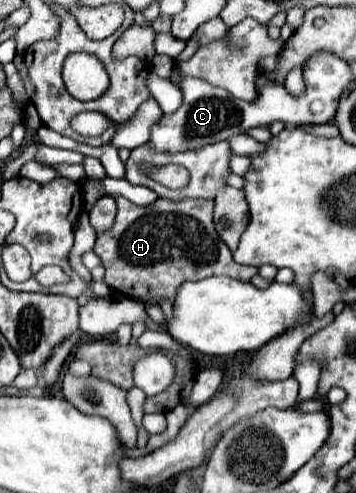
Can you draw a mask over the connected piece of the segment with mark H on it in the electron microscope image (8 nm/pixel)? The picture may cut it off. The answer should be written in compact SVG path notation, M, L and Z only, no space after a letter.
M115 196L115 202L115 224L109 232L97 236L95 254L105 266L105 284L117 294L143 302L159 302L161 298L173 302L173 294L187 280L231 276L249 282L257 274L257 268L237 264L215 232L213 200L171 202L159 198L149 206L137 206L123 196Z

